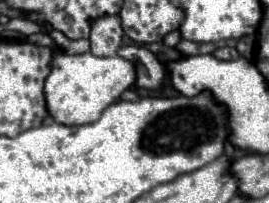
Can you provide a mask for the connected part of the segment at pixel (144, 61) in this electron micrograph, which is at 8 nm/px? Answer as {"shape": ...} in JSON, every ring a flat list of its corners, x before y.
{"shape":[[125,45,117,53,135,63,135,67,137,67,137,83,135,85,137,87,143,87,143,89,161,87,165,69,149,49,141,47,141,45]]}

